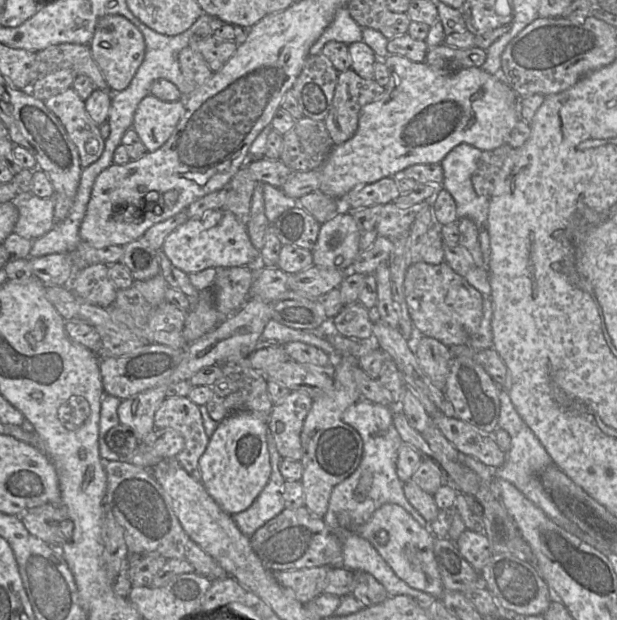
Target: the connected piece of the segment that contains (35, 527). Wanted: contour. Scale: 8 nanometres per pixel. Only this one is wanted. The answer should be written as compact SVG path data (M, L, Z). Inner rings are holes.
M61 500L29 509L17 517L29 533L52 547L62 547L71 538L73 523Z

